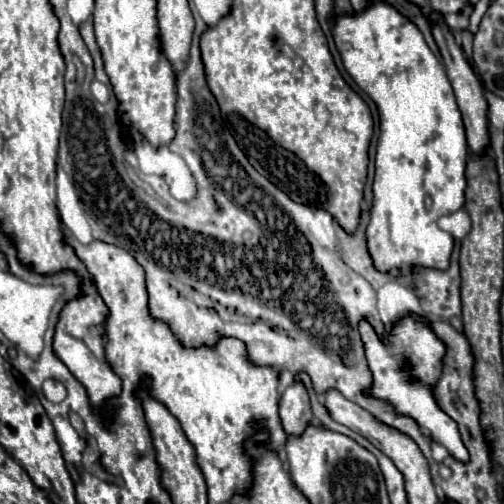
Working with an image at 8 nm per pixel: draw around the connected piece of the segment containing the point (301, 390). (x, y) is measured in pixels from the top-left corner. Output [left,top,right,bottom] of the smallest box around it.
[280,380,312,434]

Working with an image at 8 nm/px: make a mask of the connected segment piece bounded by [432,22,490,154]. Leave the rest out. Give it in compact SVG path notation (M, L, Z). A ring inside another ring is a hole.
M436 22L436 26L432 26L432 36L436 40L436 46L440 50L440 56L444 60L444 66L446 66L446 74L448 74L448 80L452 82L452 88L454 88L454 94L456 94L456 100L458 100L458 108L462 112L462 118L464 118L464 126L466 126L466 138L468 138L468 146L472 152L480 154L486 146L488 146L488 104L486 104L486 98L484 98L484 92L474 76L474 70L472 66L468 64L462 48L456 44L452 32L448 30L448 26L444 26L444 22Z

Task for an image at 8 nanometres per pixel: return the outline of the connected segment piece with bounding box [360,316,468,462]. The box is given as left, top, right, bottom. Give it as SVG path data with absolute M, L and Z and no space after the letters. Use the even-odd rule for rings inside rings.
M406 316L404 320L394 324L392 334L386 336L386 340L380 340L368 322L360 324L360 334L364 340L370 370L374 376L370 394L380 400L390 402L396 408L396 412L412 416L422 428L430 430L434 442L442 444L456 460L468 462L468 450L462 444L456 422L438 408L438 404L432 396L432 390L430 390L436 384L436 380L440 378L440 366L442 366L440 360L446 352L446 346L430 332L428 326L420 324L412 316ZM406 362L412 364L410 370L408 370ZM410 378L416 378L416 382L410 382Z

